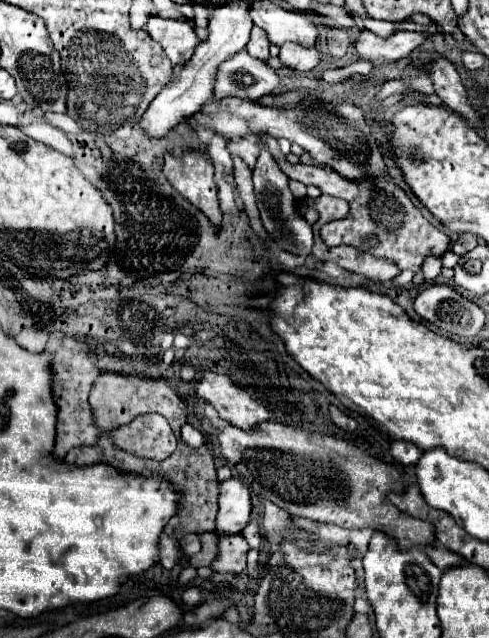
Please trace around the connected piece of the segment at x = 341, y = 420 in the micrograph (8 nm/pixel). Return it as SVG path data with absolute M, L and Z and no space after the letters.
M330 405L330 419L332 419L332 423L336 425L336 427L340 427L340 429L344 429L344 431L354 431L356 429L356 421L352 419L352 417L348 417L348 415L344 415L338 407L334 407L334 405Z

